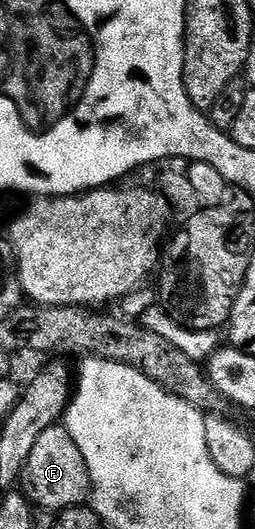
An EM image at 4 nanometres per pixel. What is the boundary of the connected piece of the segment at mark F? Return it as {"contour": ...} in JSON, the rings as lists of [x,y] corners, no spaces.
{"contour":[[[63,424],[51,425],[42,435],[38,435],[30,457],[20,472],[19,492],[28,498],[38,509],[63,511],[75,505],[84,505],[92,492],[90,471],[86,467],[86,459],[82,459],[82,451],[78,451],[78,443],[70,439],[70,431]]]}

